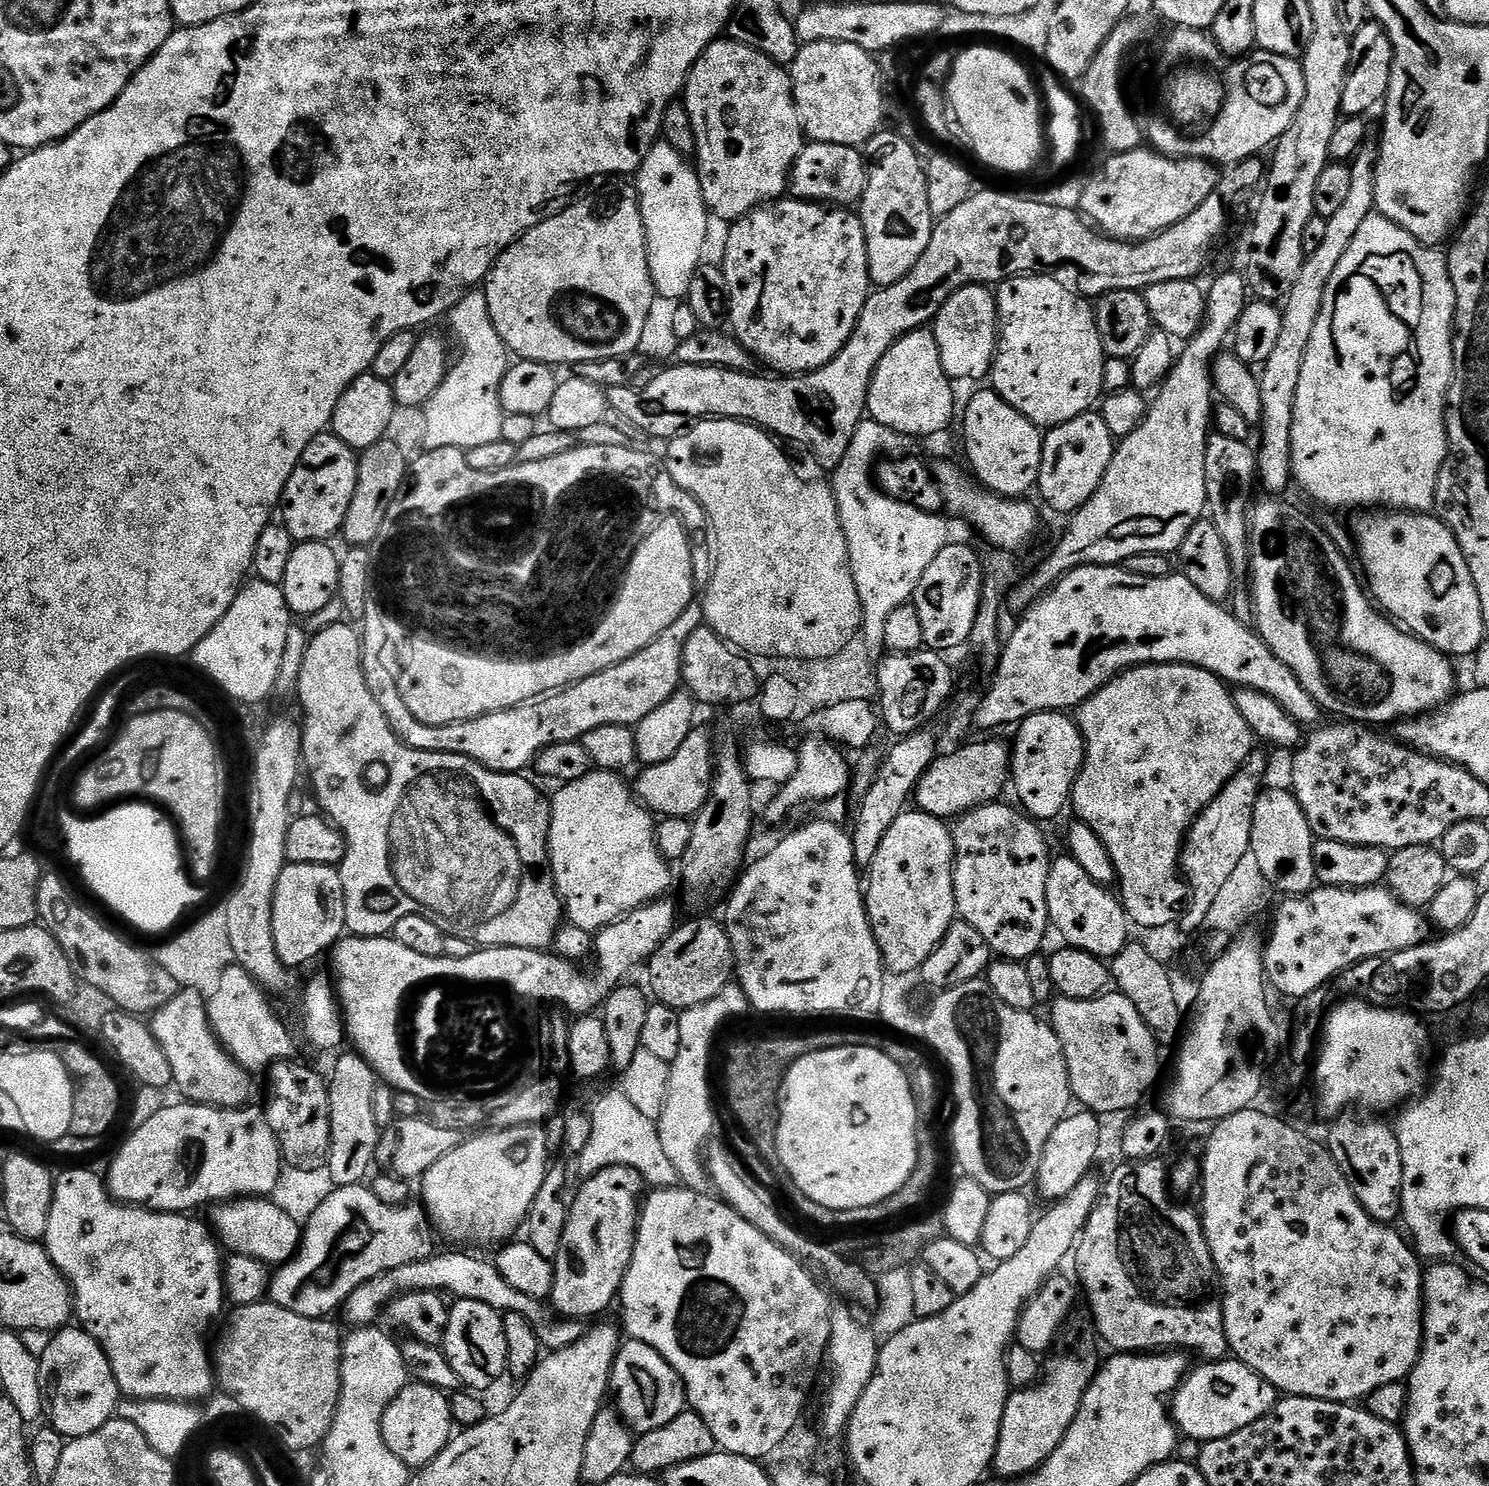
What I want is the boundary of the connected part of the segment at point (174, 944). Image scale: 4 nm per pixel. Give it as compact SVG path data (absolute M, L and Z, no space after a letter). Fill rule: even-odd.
M223 906L212 908L201 920L196 920L185 932L177 931L173 940L168 940L157 952L156 963L174 978L178 986L187 986L199 992L210 994L218 986L222 974L233 967L232 947L230 946L230 929L226 922L226 910Z

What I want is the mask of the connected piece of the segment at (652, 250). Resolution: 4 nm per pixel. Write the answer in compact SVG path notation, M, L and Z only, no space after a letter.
M658 142L646 154L642 166L634 173L634 187L640 197L642 222L646 230L648 243L648 265L652 281L656 287L656 295L683 301L690 290L690 282L694 282L694 274L701 267L702 245L705 241L706 224L710 215L706 202L702 198L700 176L695 167L674 146Z

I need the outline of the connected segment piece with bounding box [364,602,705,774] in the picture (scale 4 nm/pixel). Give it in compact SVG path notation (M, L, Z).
M693 602L686 606L686 610L682 610L682 614L678 618L678 622L674 622L674 626L670 626L657 640L650 642L650 646L646 646L638 654L626 658L626 662L615 664L614 667L606 669L605 672L594 674L590 678L580 680L568 688L551 693L539 700L520 704L517 708L507 708L501 712L482 714L478 718L470 718L442 726L423 724L418 722L418 718L414 718L414 714L410 714L406 702L402 702L402 694L398 690L398 682L394 678L394 674L390 674L390 670L386 670L384 663L365 663L364 677L366 678L366 686L370 686L370 694L374 694L374 702L378 702L382 714L386 714L386 722L390 726L390 730L394 730L396 737L406 746L423 752L458 754L495 772L520 774L525 771L524 767L527 764L529 767L535 761L539 752L550 746L583 741L584 736L590 734L590 730L598 730L598 726L618 726L619 724L635 726L642 722L642 718L646 718L646 714L658 710L658 706L662 706L662 702L666 702L666 698L681 691L684 679L684 644L690 642L690 634L694 634L694 630L698 630L704 623L703 603Z

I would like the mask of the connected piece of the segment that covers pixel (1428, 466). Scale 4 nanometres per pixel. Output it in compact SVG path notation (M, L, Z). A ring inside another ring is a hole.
M1368 216L1366 222L1362 222L1358 234L1354 234L1350 250L1342 254L1342 262L1334 266L1330 286L1326 286L1326 298L1322 298L1322 314L1318 314L1310 346L1306 346L1306 362L1302 362L1302 379L1298 382L1292 427L1292 479L1295 487L1300 487L1306 495L1328 508L1427 513L1435 505L1438 474L1448 457L1448 428L1444 425L1444 413L1448 388L1452 385L1454 374L1452 338L1455 319L1456 295L1447 255L1435 247L1418 242L1406 230L1402 230L1402 226L1390 222L1385 216Z

